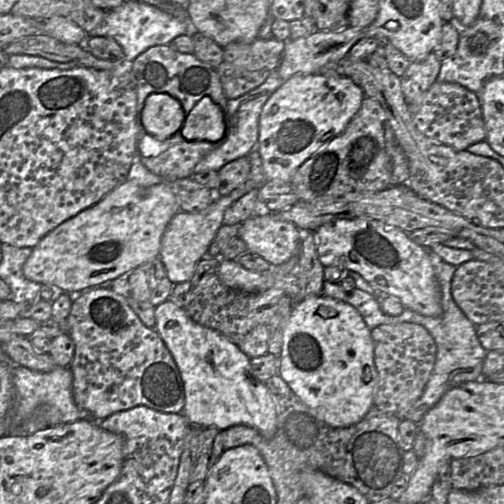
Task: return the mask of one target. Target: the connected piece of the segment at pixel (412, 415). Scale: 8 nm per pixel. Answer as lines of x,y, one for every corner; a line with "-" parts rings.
428,250
428,252
441,290
442,314
438,317
430,317
405,308
400,315
391,316
391,318
399,318
402,323
408,322
423,326
436,344
436,362
429,381
422,396
412,405
403,418
403,420
410,420
417,424
447,391
465,382
481,379
482,367
487,354
477,337
477,326
465,316
452,298
451,282
457,267
446,263
433,251

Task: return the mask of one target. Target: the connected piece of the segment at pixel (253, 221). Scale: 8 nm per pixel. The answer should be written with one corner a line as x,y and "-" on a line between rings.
277,212
247,218
241,223
237,237
245,242
249,253
261,256
274,266
286,263
300,252
301,231
292,222
281,219

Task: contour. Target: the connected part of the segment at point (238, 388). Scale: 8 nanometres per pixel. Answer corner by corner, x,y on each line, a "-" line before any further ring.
170,299
155,307
155,330
170,351
184,386
185,405
182,414
191,426
214,427
225,430
232,426
246,425
271,438
277,430
276,403
265,382
257,380
250,367
250,357
225,335
194,322
184,308

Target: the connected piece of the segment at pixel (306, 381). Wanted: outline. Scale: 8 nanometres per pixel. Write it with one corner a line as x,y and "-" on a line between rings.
324,295
305,298
293,307
284,325
279,376
328,425
344,428
360,422
374,406
374,390
378,382
371,329
348,303

